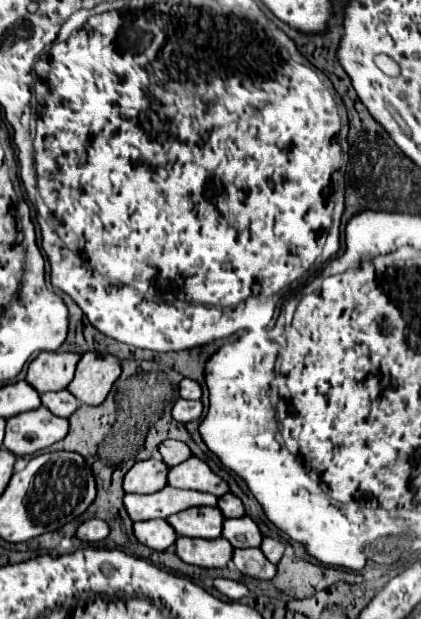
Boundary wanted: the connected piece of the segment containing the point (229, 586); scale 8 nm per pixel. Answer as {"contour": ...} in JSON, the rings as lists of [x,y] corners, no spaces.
{"contour":[[[223,577],[215,579],[215,581],[213,581],[213,587],[215,587],[221,595],[225,595],[225,597],[229,597],[229,599],[235,599],[235,601],[241,599],[241,597],[245,597],[245,595],[249,593],[243,583],[233,581],[233,579],[223,579]]]}

